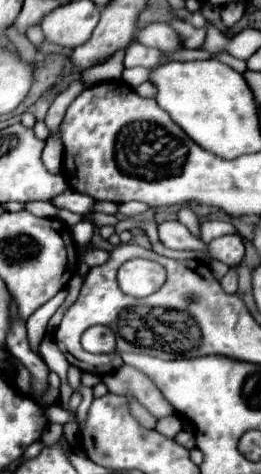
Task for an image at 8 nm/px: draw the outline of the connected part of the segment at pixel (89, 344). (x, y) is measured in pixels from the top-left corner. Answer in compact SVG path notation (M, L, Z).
M96 325L83 333L81 345L90 353L111 353L116 350L116 338L107 326Z

